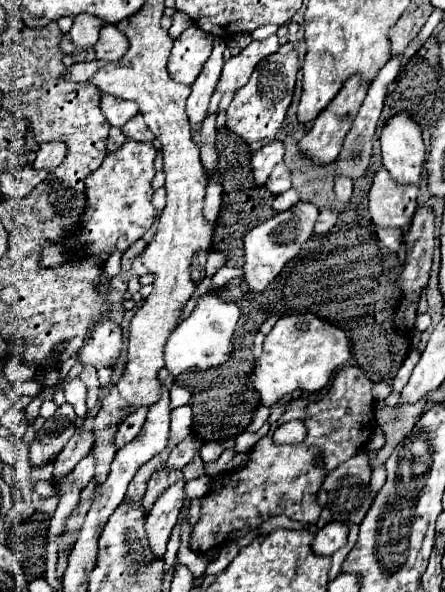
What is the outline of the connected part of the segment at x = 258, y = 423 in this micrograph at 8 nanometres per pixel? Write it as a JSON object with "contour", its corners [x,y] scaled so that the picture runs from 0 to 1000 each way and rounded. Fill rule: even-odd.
{"contour":[[[584,684],[584,688],[571,694],[571,708],[566,708],[566,715],[557,718],[557,728],[580,728],[580,725],[602,711],[602,701],[607,701],[607,688]]]}

